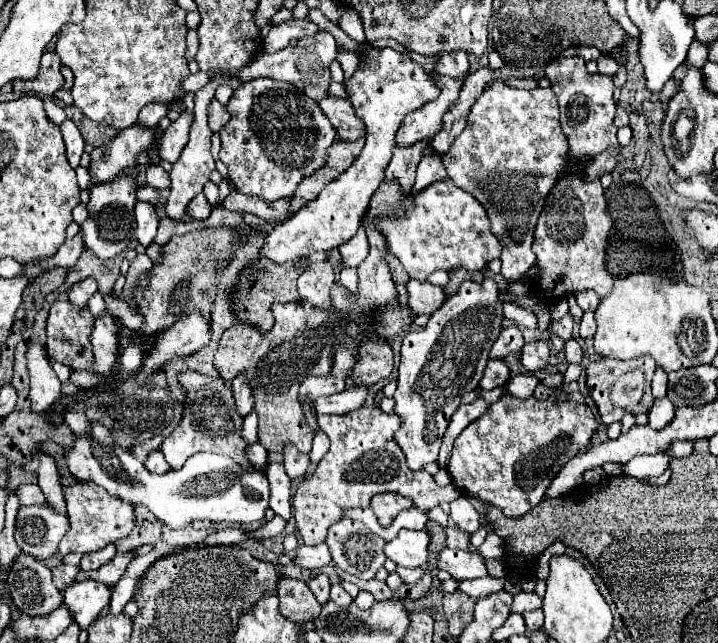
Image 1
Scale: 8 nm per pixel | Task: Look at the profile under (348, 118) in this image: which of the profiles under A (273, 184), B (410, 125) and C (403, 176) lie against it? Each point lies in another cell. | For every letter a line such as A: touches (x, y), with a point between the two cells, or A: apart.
A: touches (328, 119)
B: apart
C: apart

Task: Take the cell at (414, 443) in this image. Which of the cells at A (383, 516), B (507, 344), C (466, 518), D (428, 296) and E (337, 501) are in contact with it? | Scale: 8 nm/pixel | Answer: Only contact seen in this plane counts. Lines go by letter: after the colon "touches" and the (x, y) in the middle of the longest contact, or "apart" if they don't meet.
A: apart
B: touches (494, 343)
C: apart
D: touches (439, 308)
E: touches (400, 446)

